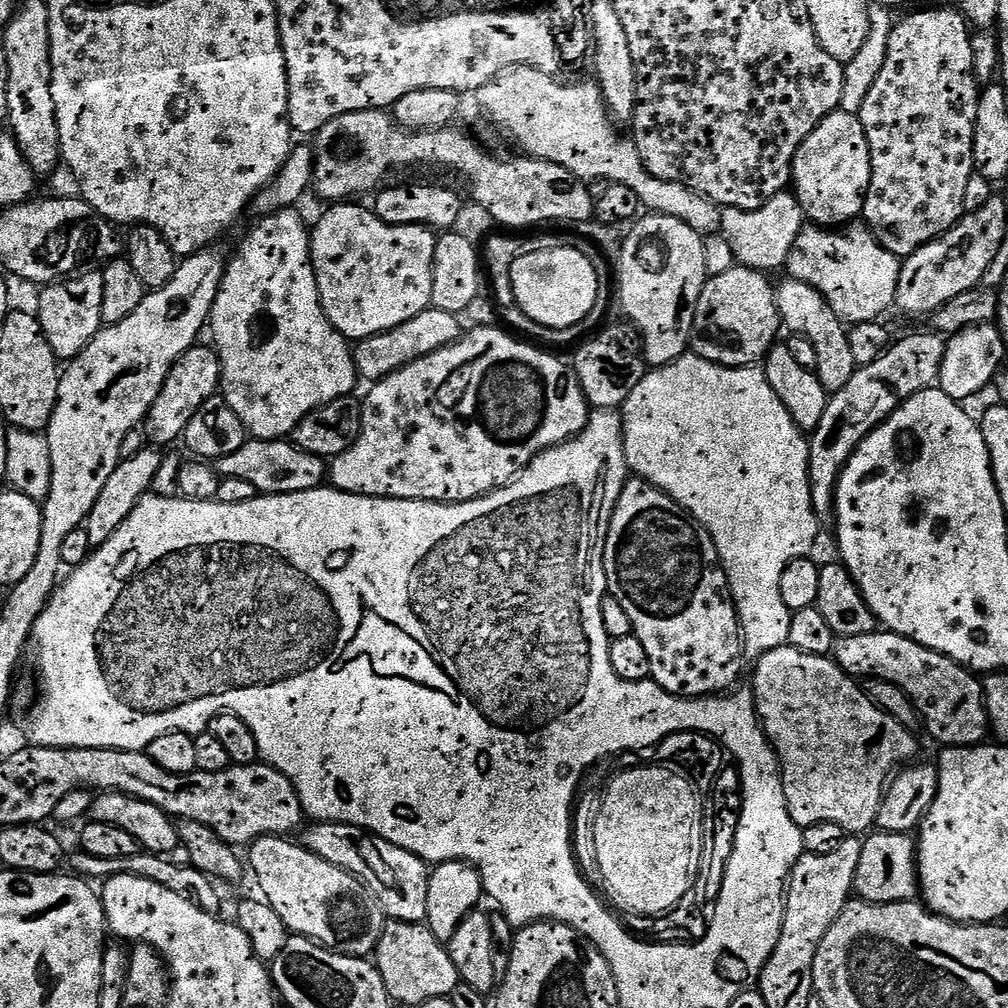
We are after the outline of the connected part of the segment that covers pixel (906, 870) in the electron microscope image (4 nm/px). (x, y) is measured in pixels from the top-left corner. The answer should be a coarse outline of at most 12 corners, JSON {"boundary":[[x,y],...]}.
{"boundary":[[873,831],[854,892],[871,904],[918,896],[917,841]]}

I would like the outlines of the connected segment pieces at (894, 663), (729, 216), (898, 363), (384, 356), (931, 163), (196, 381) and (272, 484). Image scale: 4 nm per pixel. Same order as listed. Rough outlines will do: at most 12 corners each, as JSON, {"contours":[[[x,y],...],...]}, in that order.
{"contours":[[[837,639],[836,665],[898,686],[950,748],[990,736],[984,685],[917,640]],[[791,191],[758,210],[723,209],[737,265],[787,265],[806,214]],[[900,337],[829,395],[810,433],[817,517],[846,462],[941,379],[945,337]],[[430,307],[354,348],[375,382],[460,339],[461,317]],[[912,12],[858,114],[862,220],[907,258],[965,215],[981,81]],[[194,346],[176,361],[146,431],[177,443],[221,391],[220,354]],[[249,438],[215,461],[221,477],[280,497],[321,487],[325,457]]]}

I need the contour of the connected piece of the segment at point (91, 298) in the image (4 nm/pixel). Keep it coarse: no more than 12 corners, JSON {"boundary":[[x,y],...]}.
{"boundary":[[103,275],[47,285],[38,319],[71,362],[105,327]]}

